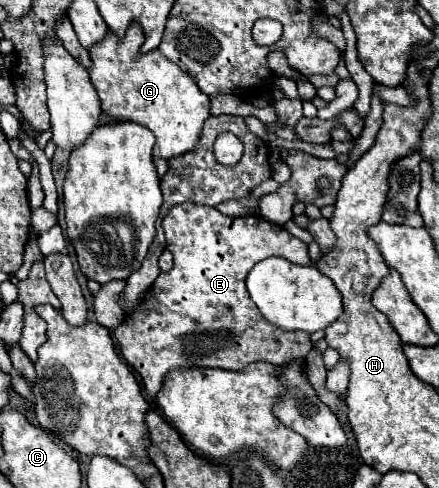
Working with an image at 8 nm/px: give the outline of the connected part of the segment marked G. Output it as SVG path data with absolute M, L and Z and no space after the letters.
M130 26L130 34L118 42L114 34L106 34L98 46L92 46L90 78L102 100L102 110L120 120L146 126L156 136L154 156L170 160L194 152L204 122L210 118L210 98L200 92L186 72L166 60L158 50L140 54L145 36L138 26Z

